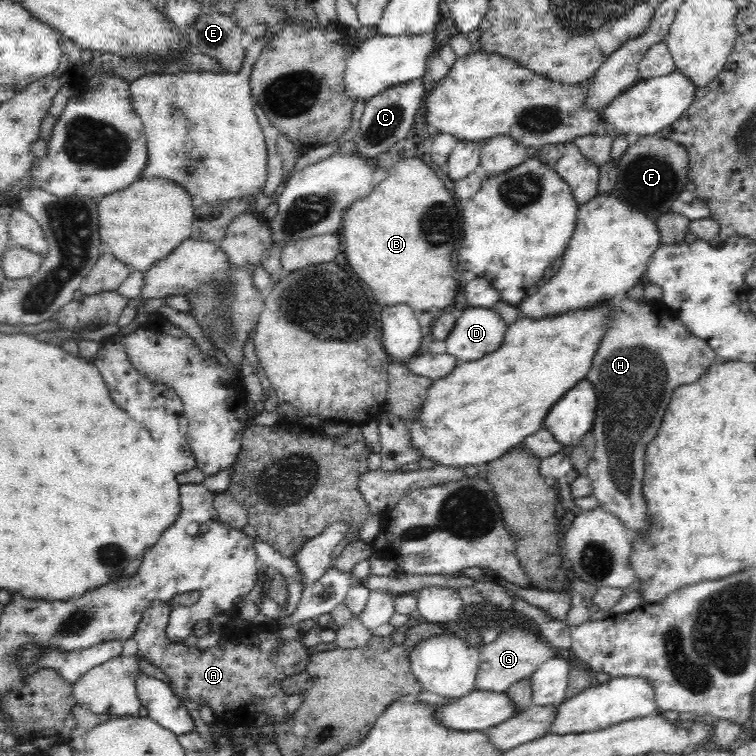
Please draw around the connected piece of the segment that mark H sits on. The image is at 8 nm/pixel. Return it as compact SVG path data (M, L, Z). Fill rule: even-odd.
M624 298L616 310L614 319L609 322L609 330L596 350L594 366L588 372L597 393L596 418L593 424L595 451L587 468L587 476L593 486L593 495L599 507L612 513L633 537L648 533L648 503L644 499L643 482L645 475L644 455L647 444L656 436L656 430L662 422L662 414L670 404L676 386L690 384L699 378L712 363L719 359L706 344L692 335L672 313L660 304L634 304Z

